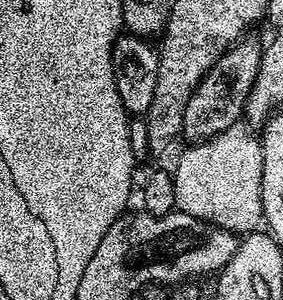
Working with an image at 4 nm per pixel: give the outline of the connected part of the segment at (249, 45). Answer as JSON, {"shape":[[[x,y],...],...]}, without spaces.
{"shape":[[[245,37],[229,47],[226,54],[218,57],[216,64],[200,78],[200,83],[194,93],[188,98],[186,113],[184,114],[183,138],[192,143],[203,143],[205,139],[212,139],[226,129],[237,126],[244,113],[244,102],[252,85],[254,77],[258,75],[260,64],[261,40]]]}

